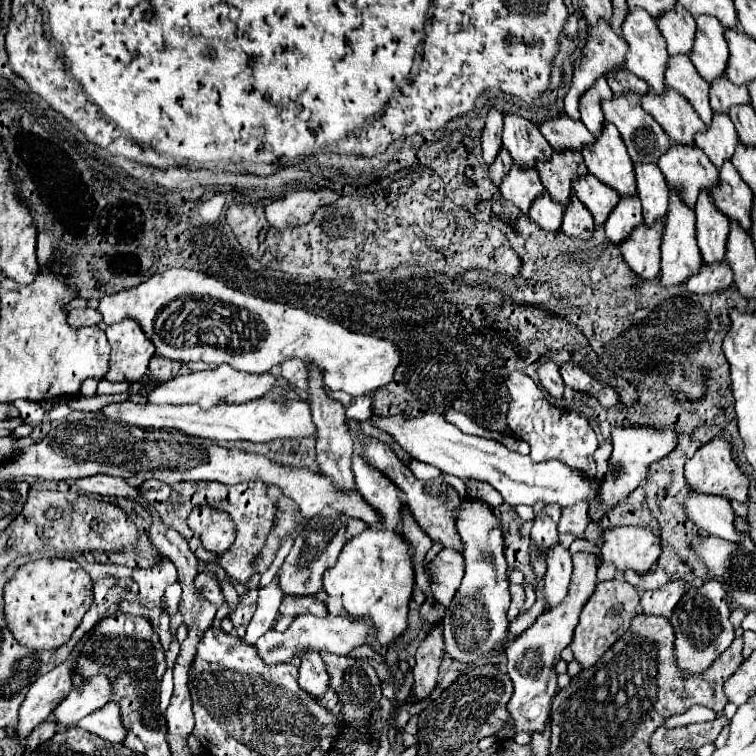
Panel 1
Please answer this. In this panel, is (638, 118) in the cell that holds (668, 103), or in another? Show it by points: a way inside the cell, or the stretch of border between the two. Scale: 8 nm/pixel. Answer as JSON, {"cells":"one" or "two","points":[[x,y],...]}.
{"cells":"two","points":[[641,98],[644,111],[652,115],[662,126],[662,129],[664,129],[673,144]]}

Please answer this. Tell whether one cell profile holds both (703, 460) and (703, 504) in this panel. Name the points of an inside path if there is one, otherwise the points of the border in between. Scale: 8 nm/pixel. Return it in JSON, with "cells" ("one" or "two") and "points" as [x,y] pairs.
{"cells":"two","points":[[688,489],[695,492],[703,492],[703,494],[706,495],[724,496],[728,498],[728,501],[731,502]]}

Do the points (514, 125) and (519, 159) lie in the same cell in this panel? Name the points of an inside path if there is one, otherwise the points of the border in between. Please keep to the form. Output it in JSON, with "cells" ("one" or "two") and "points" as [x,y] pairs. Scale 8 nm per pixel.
{"cells":"one","points":[[510,137]]}

